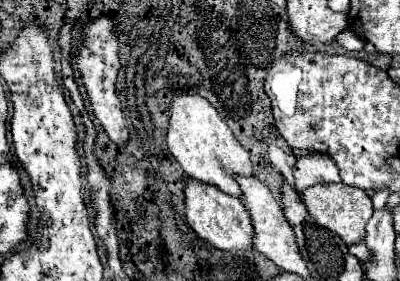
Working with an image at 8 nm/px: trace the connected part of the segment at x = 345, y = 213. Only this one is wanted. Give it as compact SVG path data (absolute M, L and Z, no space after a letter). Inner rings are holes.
M316 184L302 192L302 200L308 206L308 212L330 232L338 234L346 244L364 240L364 226L372 216L372 200L362 188L352 188L346 184Z

